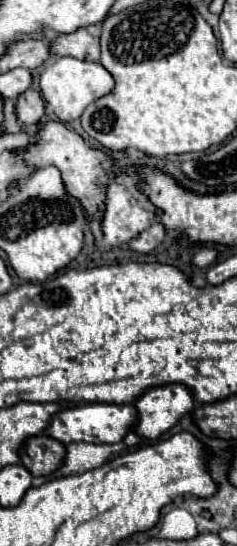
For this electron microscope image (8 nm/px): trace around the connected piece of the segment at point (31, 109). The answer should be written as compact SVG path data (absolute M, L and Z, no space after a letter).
M28 90L16 98L16 116L22 124L38 124L44 118L44 100L40 92Z

